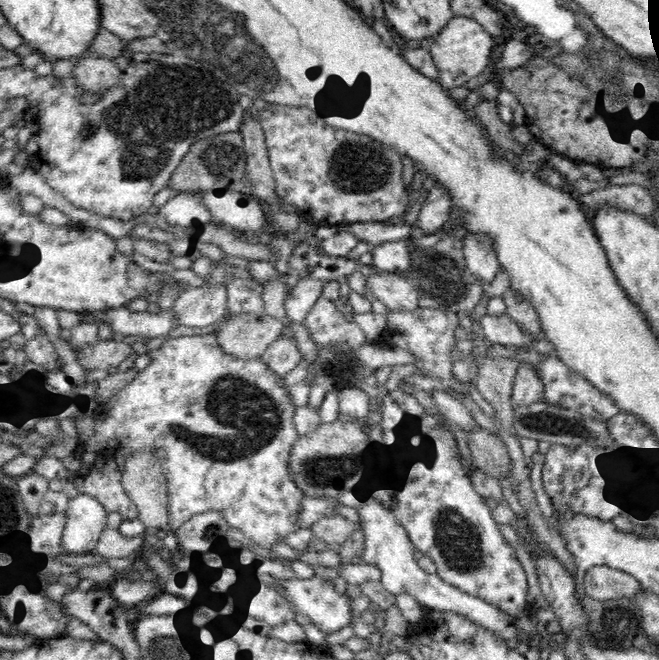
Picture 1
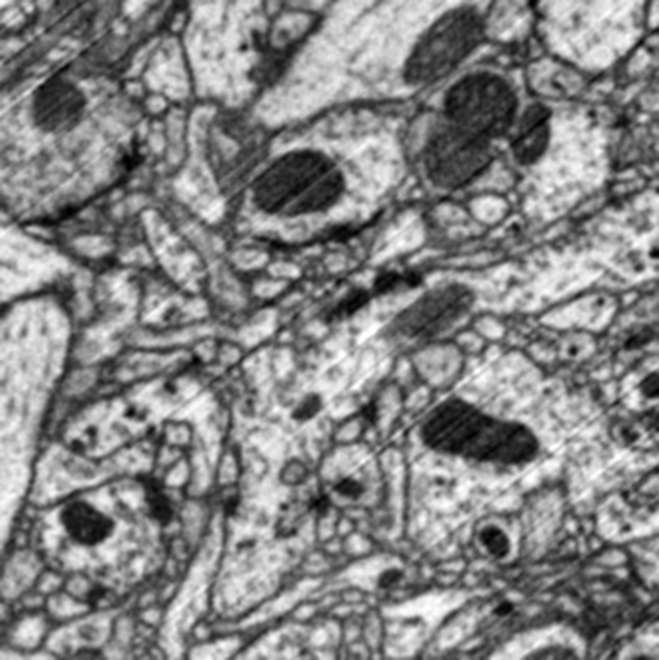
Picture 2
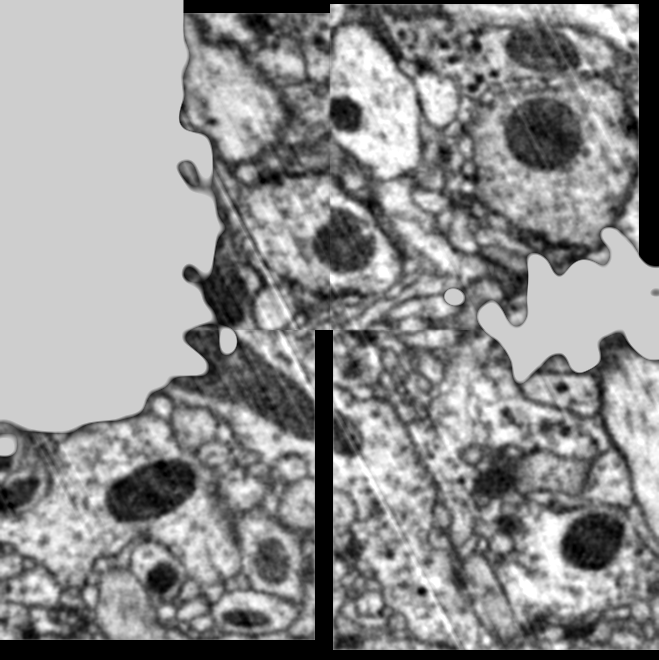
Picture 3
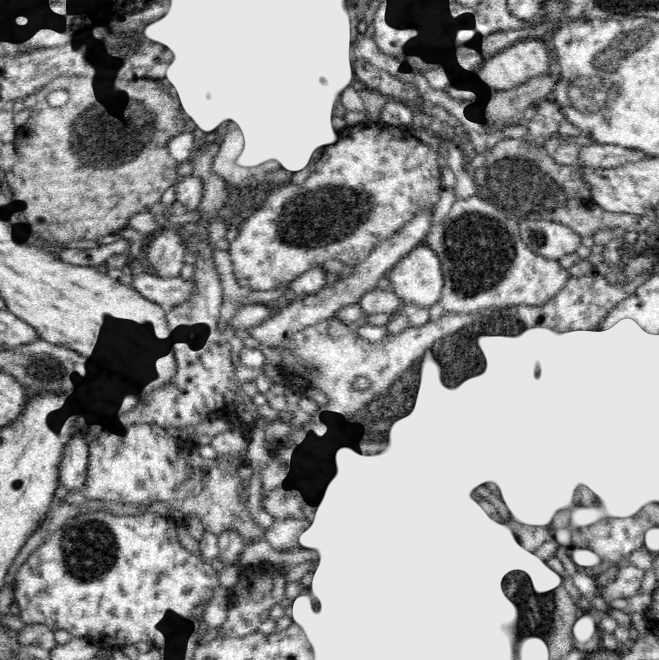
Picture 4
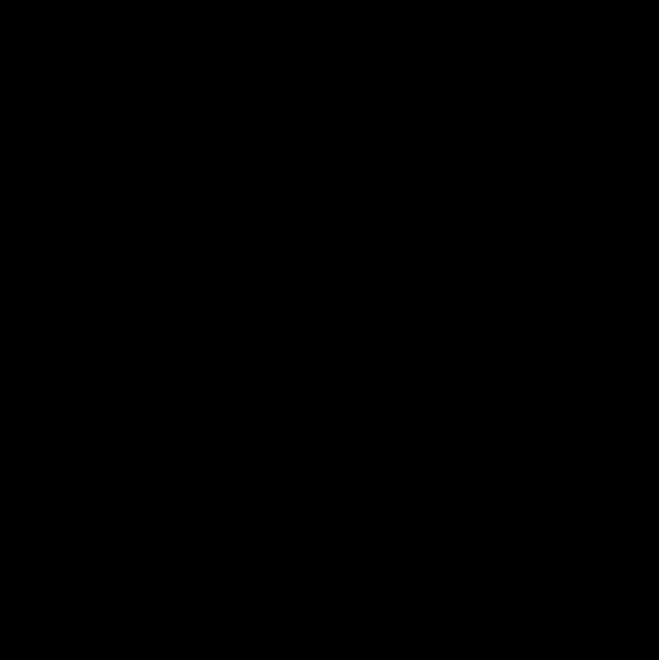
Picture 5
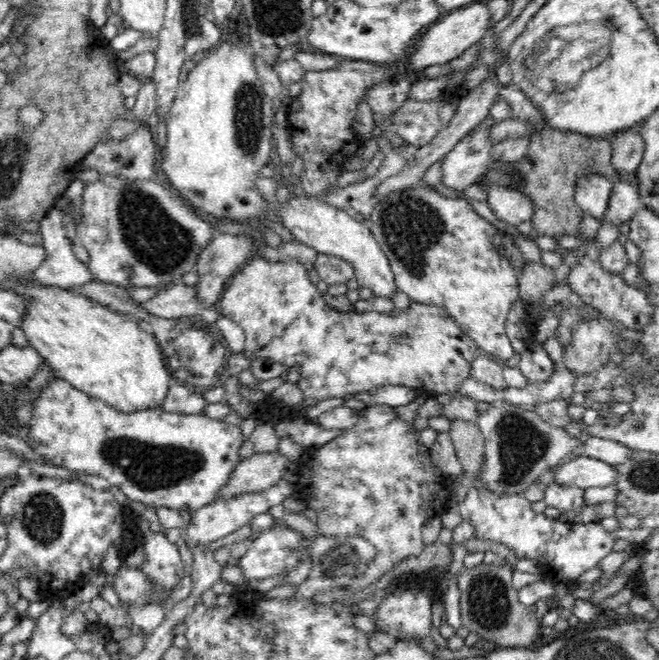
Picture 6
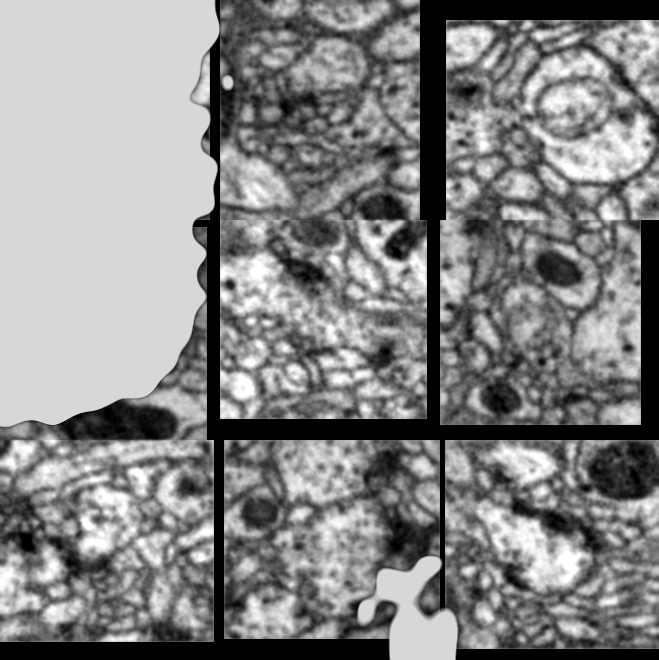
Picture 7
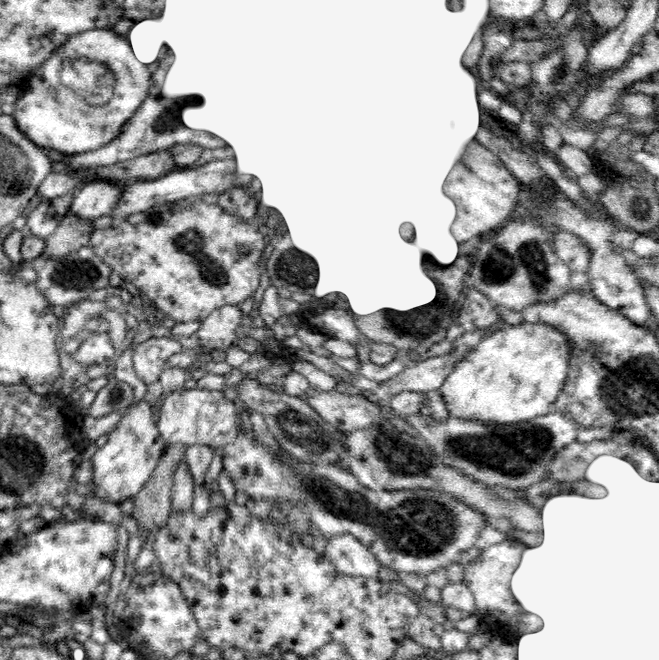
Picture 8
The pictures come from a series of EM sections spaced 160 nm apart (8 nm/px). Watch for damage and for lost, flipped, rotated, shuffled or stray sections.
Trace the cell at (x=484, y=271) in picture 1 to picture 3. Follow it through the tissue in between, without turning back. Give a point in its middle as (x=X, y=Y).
(x=459, y=237)

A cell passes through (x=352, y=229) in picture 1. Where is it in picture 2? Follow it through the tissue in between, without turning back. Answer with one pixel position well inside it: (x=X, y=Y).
(x=244, y=260)

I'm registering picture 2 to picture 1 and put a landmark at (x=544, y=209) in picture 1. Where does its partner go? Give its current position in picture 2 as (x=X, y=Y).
(x=127, y=249)

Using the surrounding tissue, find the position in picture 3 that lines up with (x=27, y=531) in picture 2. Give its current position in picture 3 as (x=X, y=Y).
(x=644, y=540)

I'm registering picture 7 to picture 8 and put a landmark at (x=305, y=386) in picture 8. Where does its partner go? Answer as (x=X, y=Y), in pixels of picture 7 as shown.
(x=294, y=369)

